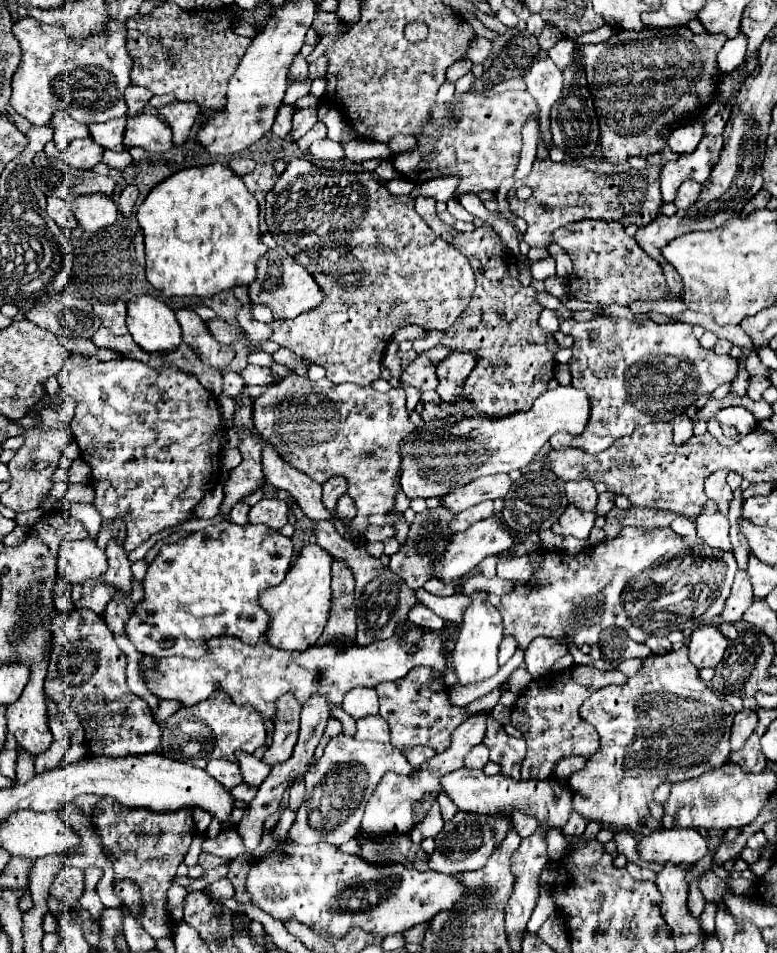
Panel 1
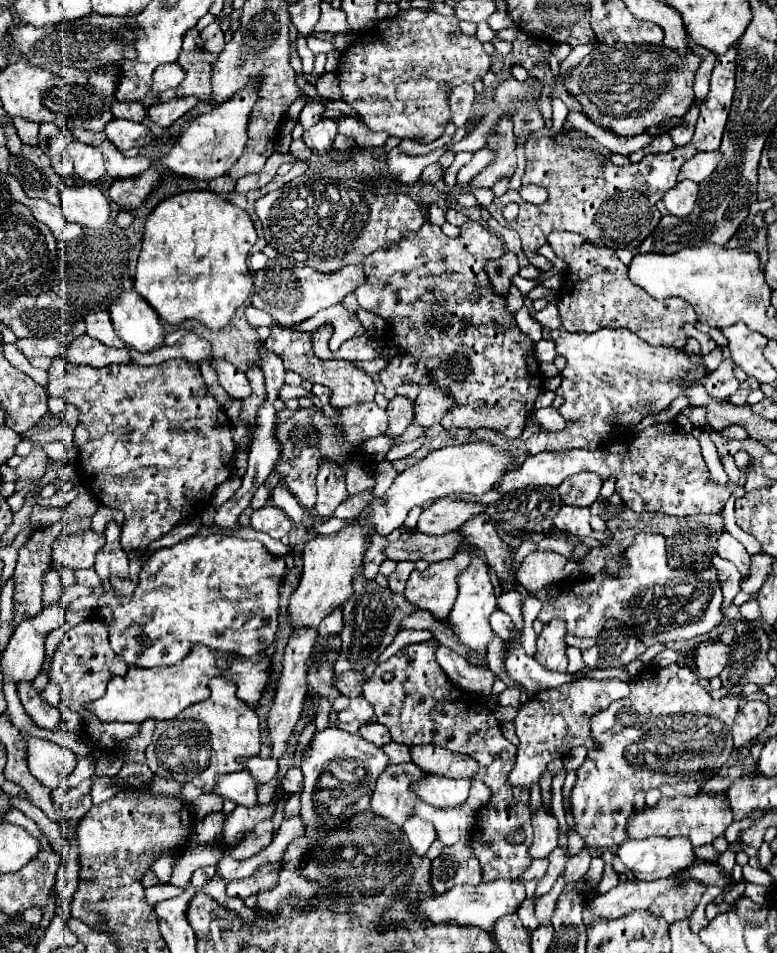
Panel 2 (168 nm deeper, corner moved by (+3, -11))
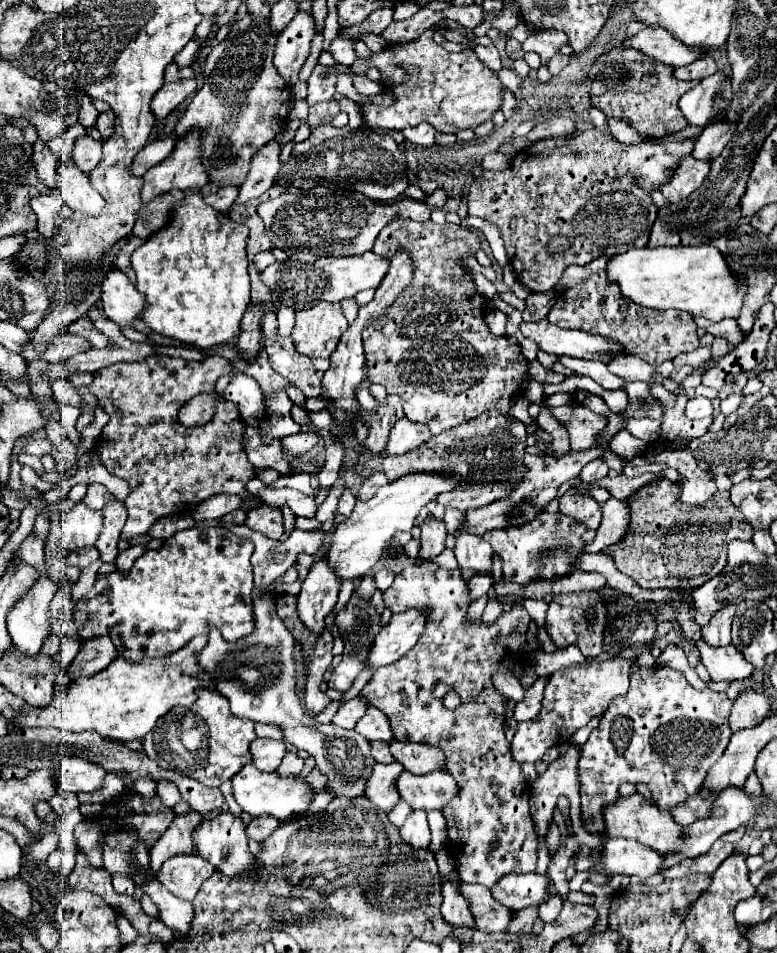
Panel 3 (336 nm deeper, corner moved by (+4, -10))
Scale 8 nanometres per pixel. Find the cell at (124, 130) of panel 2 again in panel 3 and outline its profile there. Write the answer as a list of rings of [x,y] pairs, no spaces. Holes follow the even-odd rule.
[[[109,109],[109,111],[105,111],[105,113],[101,113],[101,115],[99,115],[99,119],[97,119],[95,129],[101,133],[101,137],[103,137],[103,139],[113,137],[113,135],[115,135],[115,113],[113,113],[111,109]]]

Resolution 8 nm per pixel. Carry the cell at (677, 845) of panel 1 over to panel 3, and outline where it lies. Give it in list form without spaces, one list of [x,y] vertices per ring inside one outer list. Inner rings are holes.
[[[609,839],[603,847],[601,861],[595,863],[595,871],[625,873],[639,877],[641,881],[661,873],[665,855],[635,841],[635,839]]]

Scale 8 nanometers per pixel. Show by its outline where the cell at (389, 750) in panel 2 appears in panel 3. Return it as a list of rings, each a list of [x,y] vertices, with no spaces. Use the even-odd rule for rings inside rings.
[[[373,741],[371,751],[373,751],[373,759],[377,763],[393,763],[395,761],[389,751],[389,743],[385,743],[385,741]]]

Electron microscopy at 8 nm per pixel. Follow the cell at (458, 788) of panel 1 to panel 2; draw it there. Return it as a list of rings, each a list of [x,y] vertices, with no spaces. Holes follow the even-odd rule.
[[[424,776],[412,784],[412,792],[434,808],[460,806],[470,792],[470,780],[454,780],[446,776]]]

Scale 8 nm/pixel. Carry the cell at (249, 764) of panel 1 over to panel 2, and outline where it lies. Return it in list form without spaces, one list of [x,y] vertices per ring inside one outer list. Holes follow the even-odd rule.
[[[254,756],[254,758],[248,758],[246,768],[252,772],[252,776],[258,780],[258,784],[266,784],[266,782],[270,782],[276,776],[278,762],[276,762],[276,758]]]

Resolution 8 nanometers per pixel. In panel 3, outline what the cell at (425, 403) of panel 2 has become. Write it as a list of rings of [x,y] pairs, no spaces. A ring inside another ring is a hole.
[[[401,417],[395,427],[391,429],[391,435],[389,435],[389,443],[387,443],[387,451],[391,455],[401,455],[409,449],[415,449],[419,447],[421,443],[429,441],[431,437],[431,431],[427,425],[423,423],[415,423],[407,417]]]

